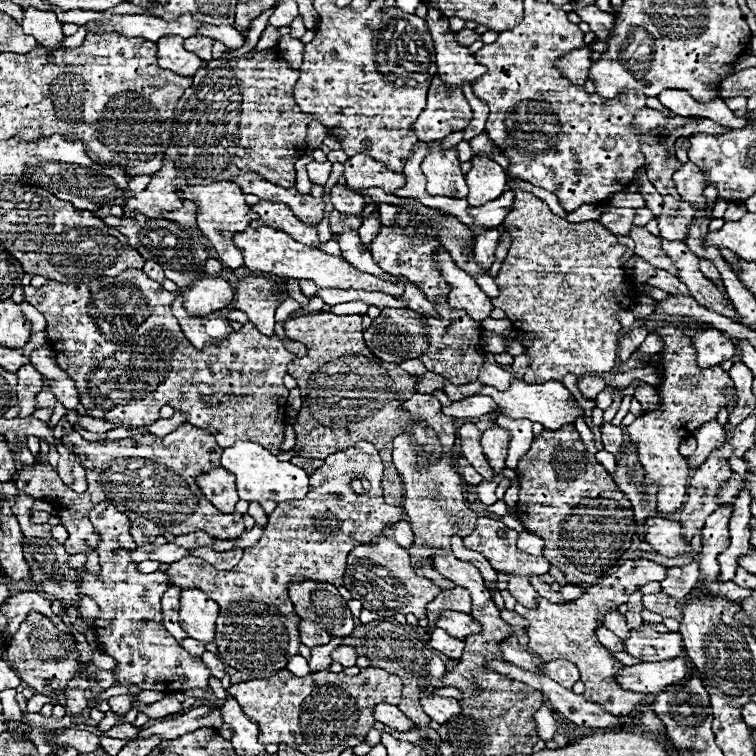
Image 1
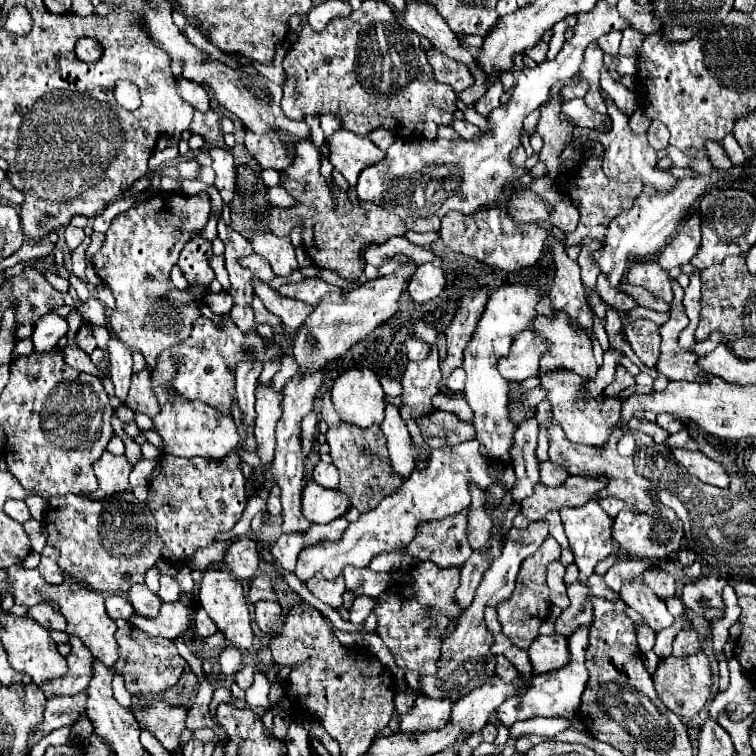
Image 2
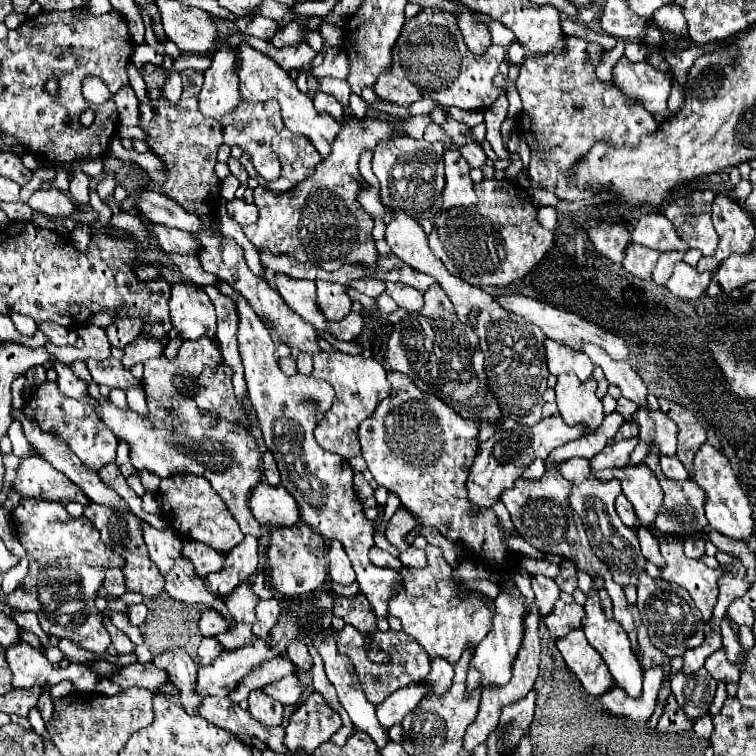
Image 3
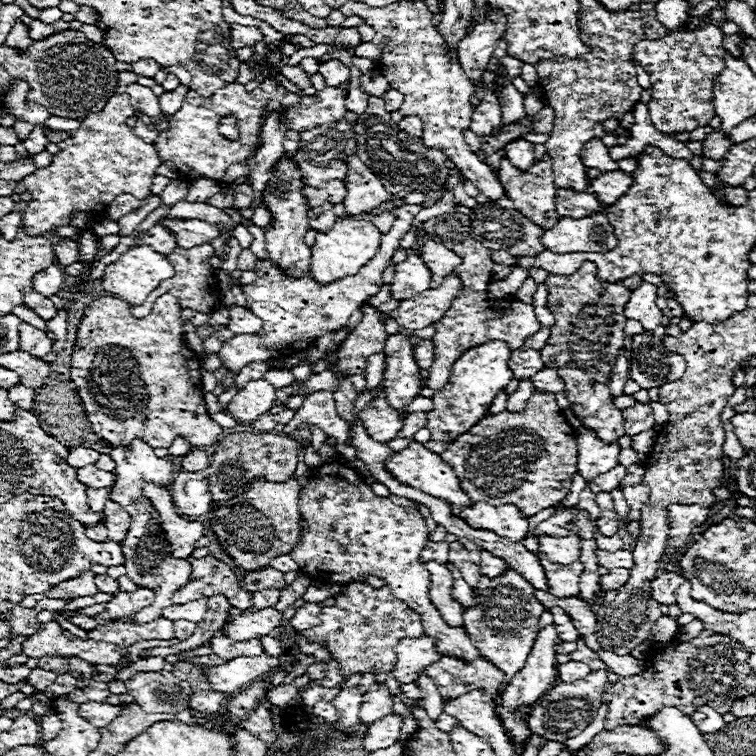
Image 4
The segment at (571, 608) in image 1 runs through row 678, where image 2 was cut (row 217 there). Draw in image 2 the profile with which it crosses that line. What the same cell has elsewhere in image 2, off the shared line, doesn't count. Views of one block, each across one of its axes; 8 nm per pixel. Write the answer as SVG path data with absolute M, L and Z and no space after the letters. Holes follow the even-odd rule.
M590 156L584 162L584 166L580 166L580 170L576 174L570 174L568 178L570 180L566 180L564 186L568 186L568 196L574 202L578 202L578 206L580 206L580 222L572 234L566 234L566 246L580 244L582 238L596 238L596 240L604 242L610 220L616 218L620 212L630 210L630 204L634 204L634 200L638 198L638 192L642 192L640 180L620 182L620 180L608 178L602 172L602 158L598 158L598 156Z

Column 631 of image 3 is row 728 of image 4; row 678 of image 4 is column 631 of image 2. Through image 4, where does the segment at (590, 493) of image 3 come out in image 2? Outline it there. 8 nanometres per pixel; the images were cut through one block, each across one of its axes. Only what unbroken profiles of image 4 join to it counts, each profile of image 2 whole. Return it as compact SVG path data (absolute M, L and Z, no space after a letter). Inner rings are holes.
M634 578L626 582L620 590L620 598L630 608L640 612L654 632L660 632L666 626L672 626L674 622L674 616L666 610L666 604L658 596L654 596L654 592L646 588L646 584L642 584L642 578Z

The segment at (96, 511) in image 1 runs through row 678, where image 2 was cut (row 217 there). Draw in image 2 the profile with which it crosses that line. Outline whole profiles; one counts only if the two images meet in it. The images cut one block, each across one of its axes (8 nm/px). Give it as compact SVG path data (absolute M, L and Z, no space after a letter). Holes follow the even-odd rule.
M200 192L200 194L188 196L181 193L171 194L166 196L166 194L156 194L156 196L152 196L150 200L146 200L146 202L142 202L142 204L136 204L136 206L132 206L128 212L122 212L122 214L118 214L114 220L112 220L112 224L110 224L110 230L106 232L106 240L104 240L104 246L92 256L92 264L94 264L94 268L96 268L96 274L102 278L102 282L106 282L106 286L114 292L114 298L116 298L116 308L110 312L110 328L112 328L112 332L124 342L124 344L128 344L130 348L134 348L134 350L138 350L138 352L142 352L142 356L146 358L146 364L154 370L154 366L156 366L156 362L158 362L158 356L160 356L160 352L162 350L166 350L166 348L170 348L172 344L176 344L176 342L182 342L182 340L186 340L188 336L190 336L190 330L192 330L192 322L200 316L200 308L198 308L198 300L204 300L204 292L206 292L206 288L204 286L190 286L190 292L180 292L174 284L172 284L172 280L170 280L170 270L172 270L172 266L178 262L178 256L180 256L180 250L186 246L186 242L190 242L194 236L196 236L196 232L198 230L202 230L204 226L206 226L206 222L208 222L208 216L210 216L210 196L206 194L206 192Z

